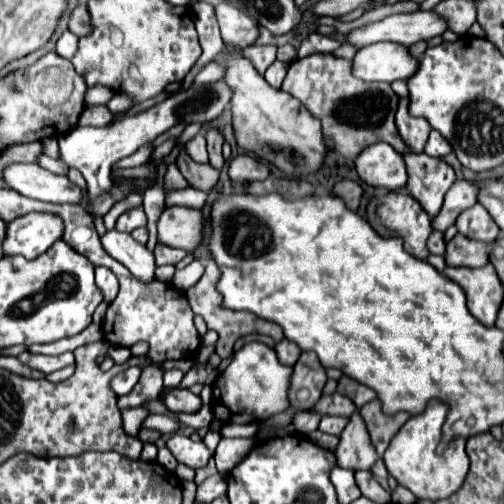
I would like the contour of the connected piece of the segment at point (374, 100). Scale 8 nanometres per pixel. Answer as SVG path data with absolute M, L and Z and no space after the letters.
M311 54L291 62L283 80L283 88L295 96L311 114L321 120L323 138L327 148L339 152L343 158L355 160L367 146L375 142L387 142L401 154L411 154L411 148L403 142L395 128L395 110L399 96L391 90L391 84L363 82L351 76L351 62L333 54Z

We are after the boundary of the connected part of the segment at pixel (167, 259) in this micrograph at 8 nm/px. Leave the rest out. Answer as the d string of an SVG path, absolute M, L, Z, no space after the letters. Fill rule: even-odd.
M157 244L155 248L155 264L157 266L165 266L165 264L177 264L185 258L185 250L175 250L175 248L169 248L169 246L163 246L163 244Z

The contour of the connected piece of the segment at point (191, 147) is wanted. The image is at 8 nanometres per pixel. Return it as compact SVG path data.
M201 128L201 132L199 132L193 140L187 142L187 152L189 152L189 156L191 156L195 162L205 162L205 160L207 160L207 148L205 148L203 130L205 130L205 128Z

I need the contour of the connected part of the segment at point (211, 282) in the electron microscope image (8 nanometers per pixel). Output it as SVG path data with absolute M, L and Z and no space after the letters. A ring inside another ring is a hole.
M207 260L205 274L201 276L201 280L199 280L195 286L191 286L191 288L185 292L185 296L187 296L187 300L189 300L189 306L191 306L193 314L201 316L201 318L205 320L205 324L207 324L209 330L217 330L217 332L219 332L217 354L219 354L221 358L229 358L229 356L231 356L231 350L233 350L233 342L235 342L239 336L245 336L245 334L257 332L257 334L267 334L267 336L271 336L273 340L281 340L281 338L283 338L281 328L279 328L277 324L273 324L273 322L267 322L267 320L263 320L263 318L259 318L259 316L255 316L255 314L251 314L251 312L233 312L233 310L221 308L221 296L219 296L219 292L215 290L217 278L219 278L219 268L215 266L213 260Z

